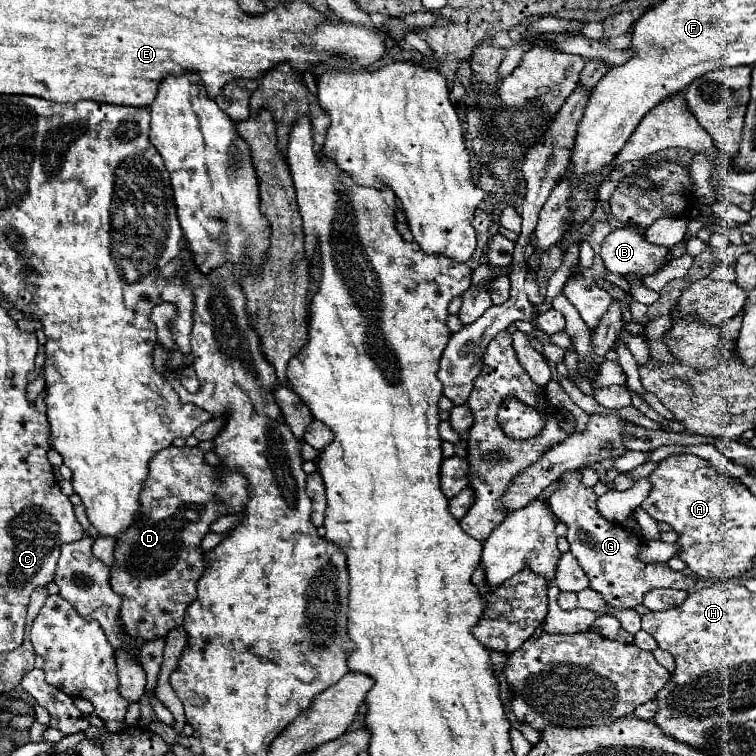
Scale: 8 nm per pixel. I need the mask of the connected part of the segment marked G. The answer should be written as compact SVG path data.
M575 469L559 477L559 489L549 497L549 505L557 519L569 527L567 541L571 545L571 553L577 557L581 569L589 577L589 587L603 597L607 607L633 609L643 603L645 593L657 587L673 587L683 591L695 587L695 577L673 571L667 563L641 561L639 549L643 541L629 535L623 525L613 525L611 521L603 519L595 507L595 499L595 491L581 483L581 469Z

